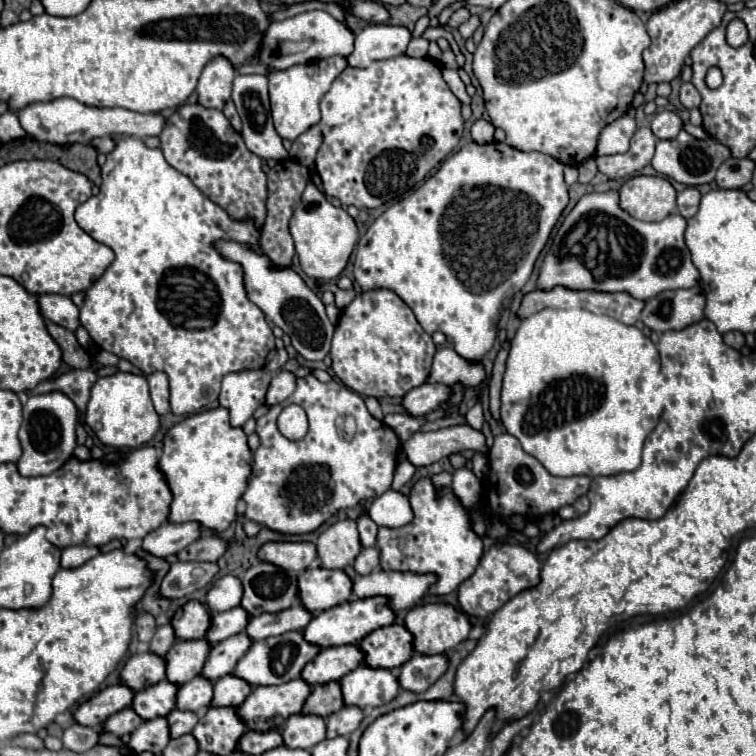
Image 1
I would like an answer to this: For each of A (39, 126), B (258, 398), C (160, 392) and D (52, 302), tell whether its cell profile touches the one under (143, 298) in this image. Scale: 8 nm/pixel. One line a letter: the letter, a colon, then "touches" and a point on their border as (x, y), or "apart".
A: touches (130, 135)
B: touches (234, 371)
C: touches (168, 384)
D: touches (78, 316)

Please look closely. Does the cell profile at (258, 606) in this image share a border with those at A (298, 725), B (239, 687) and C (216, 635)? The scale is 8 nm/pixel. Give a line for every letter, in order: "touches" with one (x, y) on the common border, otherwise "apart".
A: apart
B: apart
C: touches (245, 610)

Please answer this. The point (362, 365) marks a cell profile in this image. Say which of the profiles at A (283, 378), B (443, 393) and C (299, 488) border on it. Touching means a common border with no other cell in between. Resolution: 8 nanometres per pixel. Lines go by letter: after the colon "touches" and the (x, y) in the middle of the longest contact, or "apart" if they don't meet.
A: apart
B: touches (415, 387)
C: touches (349, 387)

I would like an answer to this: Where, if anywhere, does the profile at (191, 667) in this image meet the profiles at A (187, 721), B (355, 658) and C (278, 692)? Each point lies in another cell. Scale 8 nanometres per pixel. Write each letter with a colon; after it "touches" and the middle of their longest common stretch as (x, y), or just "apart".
A: apart
B: apart
C: apart

